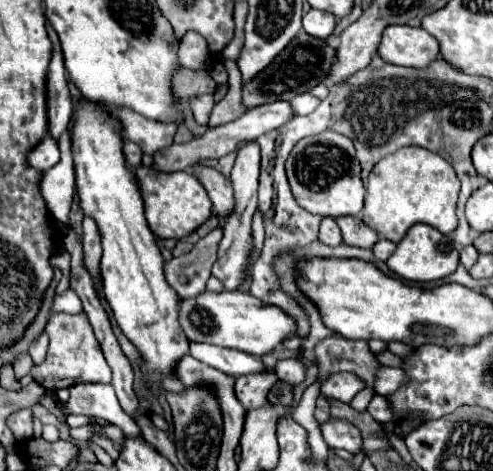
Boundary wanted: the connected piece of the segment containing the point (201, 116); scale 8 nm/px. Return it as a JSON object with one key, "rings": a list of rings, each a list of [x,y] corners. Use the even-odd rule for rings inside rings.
{"rings":[[[202,94],[202,96],[190,98],[190,108],[192,108],[192,112],[194,112],[194,120],[196,120],[198,124],[202,124],[202,126],[208,124],[212,106],[214,106],[212,94]]]}

